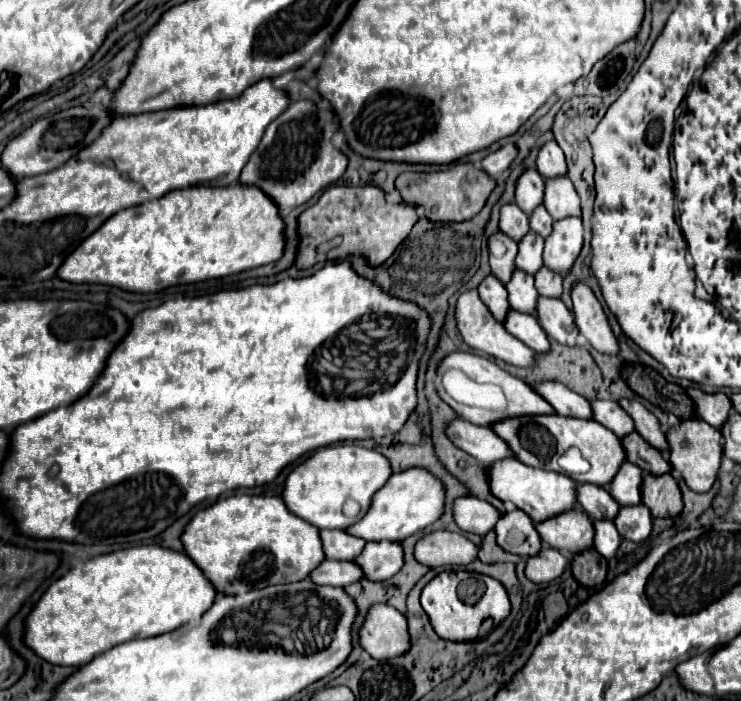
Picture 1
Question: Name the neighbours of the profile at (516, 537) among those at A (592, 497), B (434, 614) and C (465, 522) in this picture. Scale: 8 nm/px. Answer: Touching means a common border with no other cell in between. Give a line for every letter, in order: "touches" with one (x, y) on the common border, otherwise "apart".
A: apart
B: apart
C: touches (497, 522)

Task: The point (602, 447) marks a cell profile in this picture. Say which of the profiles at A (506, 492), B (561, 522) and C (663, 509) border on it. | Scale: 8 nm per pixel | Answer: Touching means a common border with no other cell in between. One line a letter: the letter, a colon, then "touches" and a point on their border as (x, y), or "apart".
A: touches (535, 467)
B: apart
C: apart

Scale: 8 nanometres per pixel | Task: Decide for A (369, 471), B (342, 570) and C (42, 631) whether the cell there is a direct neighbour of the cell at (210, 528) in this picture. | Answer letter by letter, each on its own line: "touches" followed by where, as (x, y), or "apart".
A: touches (299, 515)
B: touches (315, 568)
C: touches (202, 570)

